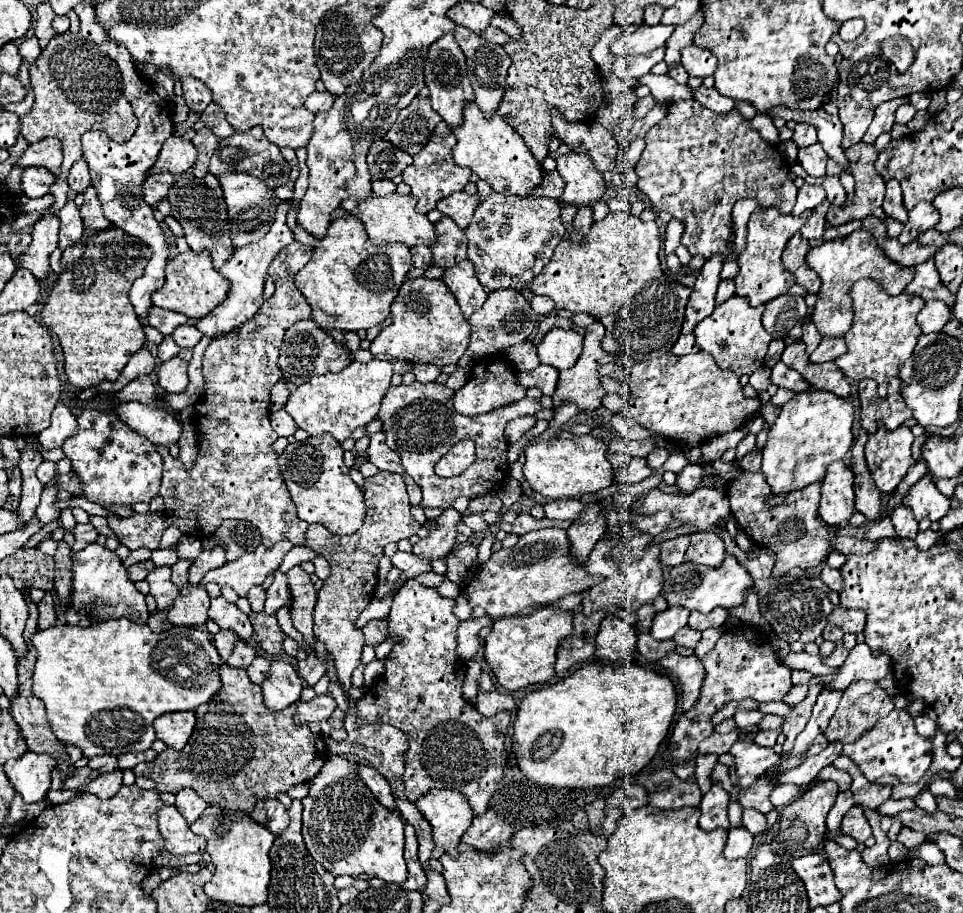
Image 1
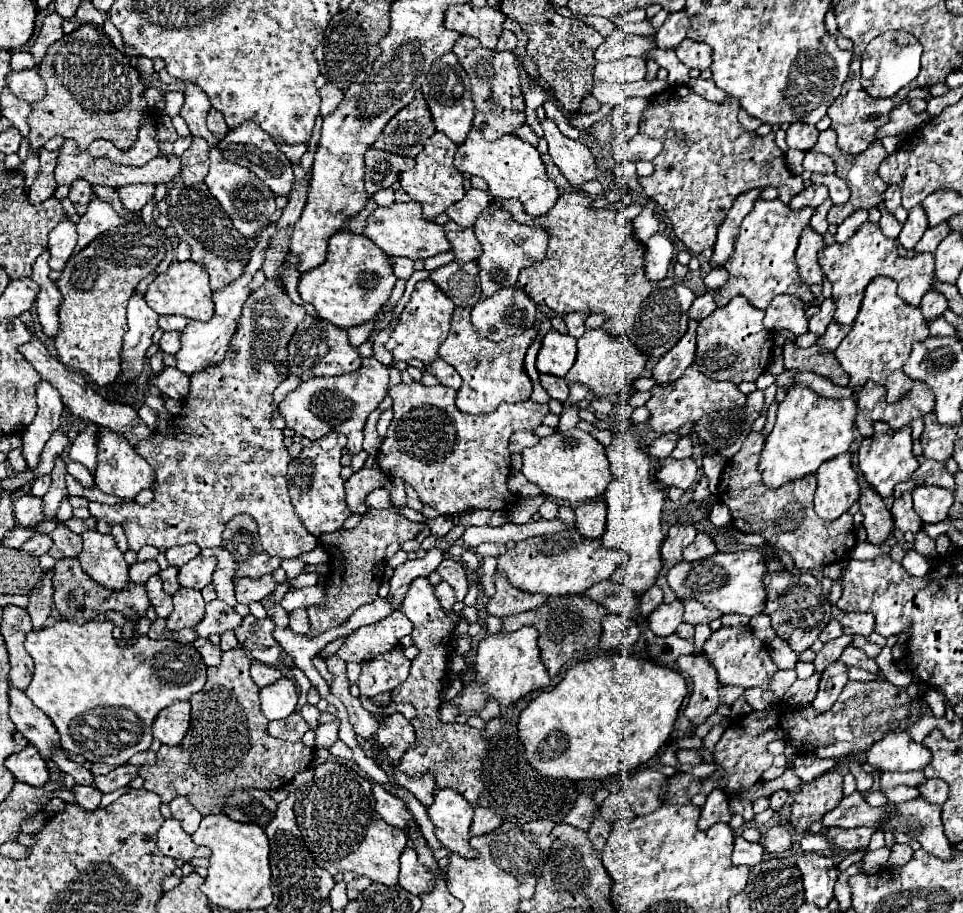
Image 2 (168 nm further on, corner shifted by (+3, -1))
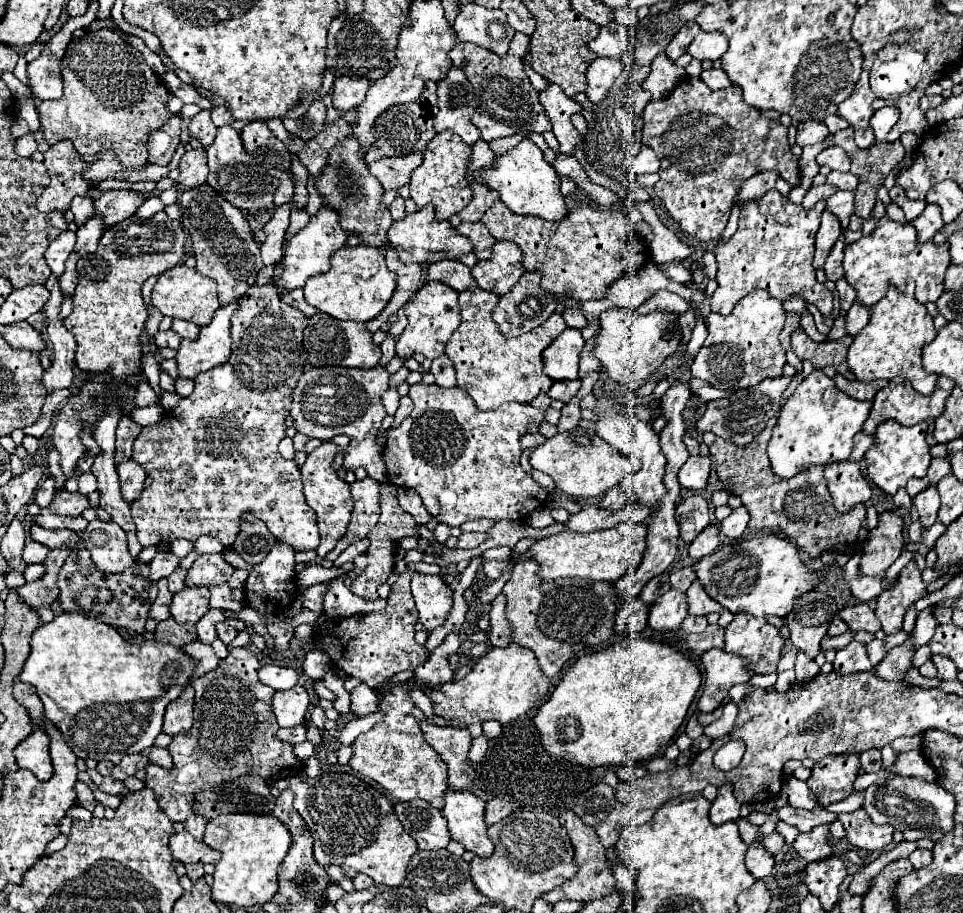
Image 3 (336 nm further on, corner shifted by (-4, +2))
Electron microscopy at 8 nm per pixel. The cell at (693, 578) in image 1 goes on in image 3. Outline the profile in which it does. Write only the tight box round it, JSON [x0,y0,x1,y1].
[696,535,824,617]

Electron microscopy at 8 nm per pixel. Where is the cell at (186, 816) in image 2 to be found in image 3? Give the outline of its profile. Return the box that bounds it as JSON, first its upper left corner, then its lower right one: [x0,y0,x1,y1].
[184,815,206,839]

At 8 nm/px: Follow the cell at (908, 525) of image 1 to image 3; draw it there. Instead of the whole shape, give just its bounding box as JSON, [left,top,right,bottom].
[912,485,940,527]

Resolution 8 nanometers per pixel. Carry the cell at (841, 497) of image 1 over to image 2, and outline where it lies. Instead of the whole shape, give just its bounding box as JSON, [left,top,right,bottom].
[815,454,859,520]

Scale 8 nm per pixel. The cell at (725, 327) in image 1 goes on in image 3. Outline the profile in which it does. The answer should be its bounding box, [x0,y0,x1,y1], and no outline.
[690,291,786,391]

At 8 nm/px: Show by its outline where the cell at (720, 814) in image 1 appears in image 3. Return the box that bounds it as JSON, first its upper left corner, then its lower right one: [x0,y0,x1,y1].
[710,783,740,825]

